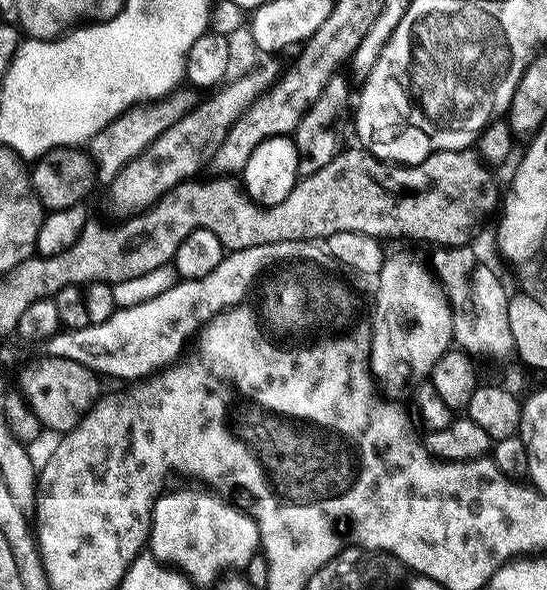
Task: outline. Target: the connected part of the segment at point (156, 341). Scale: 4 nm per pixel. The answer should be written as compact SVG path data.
M297 239L227 251L221 265L217 265L217 269L213 269L213 273L208 273L206 277L175 281L172 287L157 292L152 299L143 299L140 303L129 304L128 307L120 306L111 314L109 321L90 322L86 327L76 331L60 330L58 335L47 340L46 354L56 355L65 361L77 361L77 365L85 365L92 373L100 377L112 375L115 379L127 379L123 381L140 380L164 365L172 364L179 357L177 355L186 343L187 337L191 334L194 336L200 327L214 315L218 315L224 309L240 306L244 302L243 298L247 295L247 287L249 291L262 264L271 263L271 259L279 259L279 255L315 255L315 259L319 259L319 255L324 252L325 249L318 244L301 245L300 240Z

